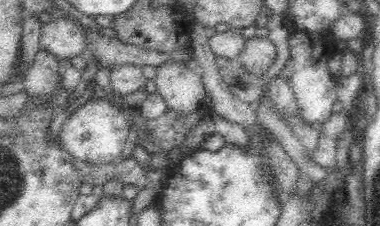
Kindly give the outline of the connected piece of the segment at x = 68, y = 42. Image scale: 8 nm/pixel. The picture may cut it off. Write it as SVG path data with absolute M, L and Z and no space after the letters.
M54 18L51 22L43 23L39 36L42 50L61 59L88 53L87 38L80 23L68 18Z

